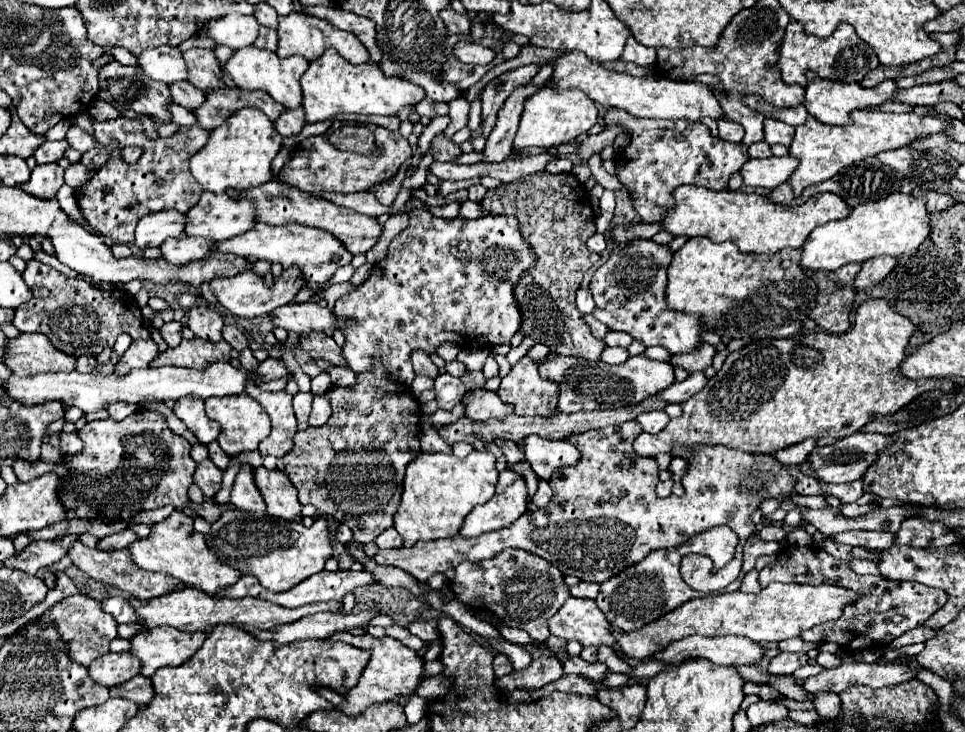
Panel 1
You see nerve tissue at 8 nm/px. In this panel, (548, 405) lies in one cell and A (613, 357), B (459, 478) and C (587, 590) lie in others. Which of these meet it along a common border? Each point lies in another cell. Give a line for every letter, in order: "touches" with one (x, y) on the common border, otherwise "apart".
A: apart
B: apart
C: apart

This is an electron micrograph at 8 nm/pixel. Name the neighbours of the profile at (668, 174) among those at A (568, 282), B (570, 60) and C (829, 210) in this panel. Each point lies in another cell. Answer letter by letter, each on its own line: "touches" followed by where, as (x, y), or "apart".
A: apart
B: touches (653, 118)
C: touches (685, 184)

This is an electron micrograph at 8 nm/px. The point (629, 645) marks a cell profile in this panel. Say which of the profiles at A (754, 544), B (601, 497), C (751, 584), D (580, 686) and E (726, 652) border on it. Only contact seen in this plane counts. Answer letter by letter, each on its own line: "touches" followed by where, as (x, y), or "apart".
A: touches (730, 592)
B: touches (712, 593)
C: touches (749, 592)
D: apart
E: touches (707, 636)

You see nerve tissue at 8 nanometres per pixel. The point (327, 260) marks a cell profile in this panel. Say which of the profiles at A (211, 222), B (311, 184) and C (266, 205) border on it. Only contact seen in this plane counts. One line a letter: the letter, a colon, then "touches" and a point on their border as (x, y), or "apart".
A: touches (237, 235)
B: apart
C: touches (311, 227)

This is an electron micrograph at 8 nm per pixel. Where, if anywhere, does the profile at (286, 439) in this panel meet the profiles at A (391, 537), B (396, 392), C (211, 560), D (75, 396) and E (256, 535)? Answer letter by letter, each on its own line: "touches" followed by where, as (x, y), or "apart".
A: apart
B: touches (292, 447)
C: apart
D: touches (249, 382)
E: apart

